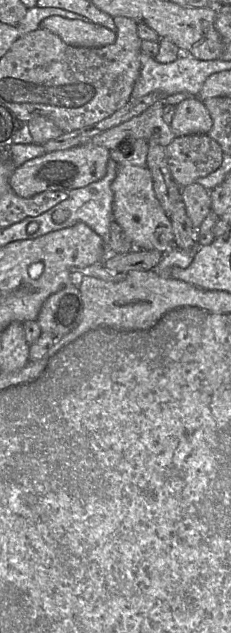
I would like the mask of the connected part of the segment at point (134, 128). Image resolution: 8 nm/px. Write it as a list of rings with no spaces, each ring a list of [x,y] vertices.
[[[159,101],[140,115],[94,136],[90,143],[110,151],[126,138],[142,138],[167,147],[177,136],[163,119],[164,103]]]

